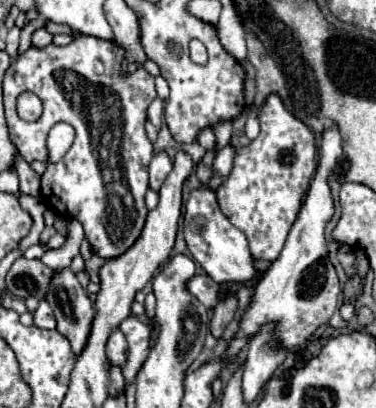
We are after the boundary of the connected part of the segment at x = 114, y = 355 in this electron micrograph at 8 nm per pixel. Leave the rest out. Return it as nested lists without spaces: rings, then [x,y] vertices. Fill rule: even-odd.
[[[115,329],[113,333],[109,333],[107,359],[113,365],[123,365],[125,359],[127,359],[127,341],[125,341],[125,335],[119,329]]]

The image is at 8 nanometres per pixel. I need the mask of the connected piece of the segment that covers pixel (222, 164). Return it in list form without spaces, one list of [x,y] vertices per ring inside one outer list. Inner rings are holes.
[[[229,143],[225,149],[219,151],[219,155],[213,161],[215,167],[215,177],[211,179],[211,189],[217,189],[217,185],[221,185],[221,181],[229,175],[231,167],[233,167],[233,155],[235,155],[235,147]]]

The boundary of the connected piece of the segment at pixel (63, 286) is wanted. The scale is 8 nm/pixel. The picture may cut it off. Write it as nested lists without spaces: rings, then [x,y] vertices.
[[[61,269],[51,279],[47,299],[57,319],[57,331],[69,339],[75,357],[79,357],[87,345],[95,317],[91,299],[69,269]]]

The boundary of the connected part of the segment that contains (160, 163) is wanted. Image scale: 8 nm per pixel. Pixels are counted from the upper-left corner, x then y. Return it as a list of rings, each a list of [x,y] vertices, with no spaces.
[[[163,151],[163,153],[157,153],[157,155],[151,159],[151,163],[149,163],[149,187],[151,187],[153,191],[159,193],[159,189],[161,189],[161,185],[163,185],[165,177],[167,177],[169,171],[171,171],[171,167],[173,167],[173,163],[171,163],[171,159],[167,157],[165,151]]]

